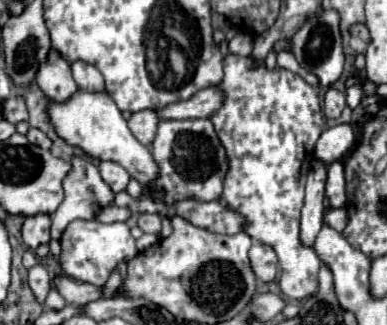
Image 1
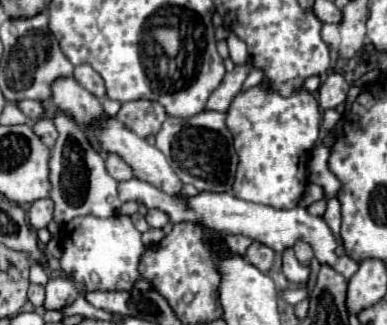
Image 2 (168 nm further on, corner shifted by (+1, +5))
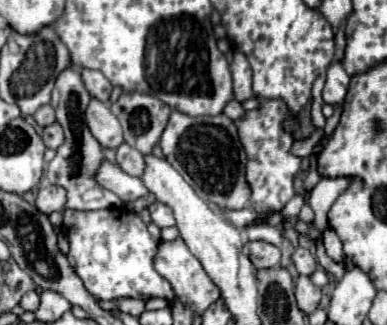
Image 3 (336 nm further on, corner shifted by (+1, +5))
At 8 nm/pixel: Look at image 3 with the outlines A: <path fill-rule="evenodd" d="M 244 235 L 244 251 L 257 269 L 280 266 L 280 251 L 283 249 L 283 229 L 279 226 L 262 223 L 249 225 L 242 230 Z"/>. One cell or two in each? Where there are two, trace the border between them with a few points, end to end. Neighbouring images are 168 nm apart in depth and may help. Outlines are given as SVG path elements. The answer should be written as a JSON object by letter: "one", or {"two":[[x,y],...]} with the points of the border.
{"A":{"two":[[245,240],[261,240],[281,246]]}}

